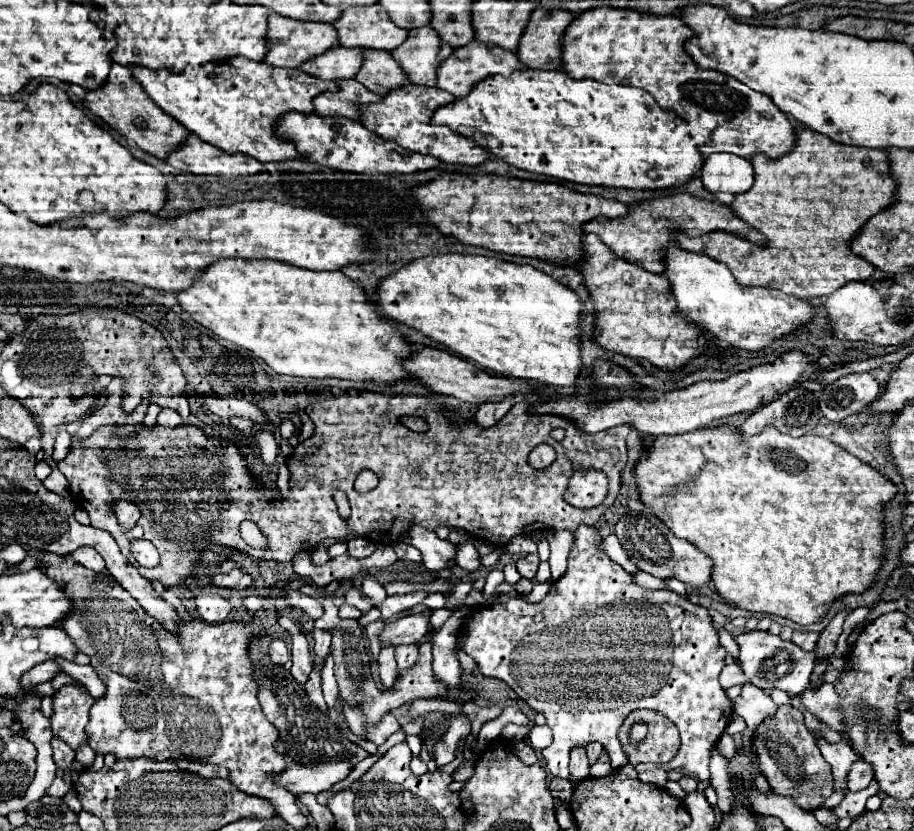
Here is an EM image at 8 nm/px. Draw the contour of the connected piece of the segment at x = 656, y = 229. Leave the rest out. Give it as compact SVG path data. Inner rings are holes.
M687 193L671 195L671 197L661 197L653 201L645 201L639 205L629 207L629 213L619 219L595 219L583 225L587 233L595 233L605 245L609 245L621 259L635 263L651 273L663 273L665 271L665 247L675 245L673 233L681 231L689 237L699 237L711 231L727 231L731 235L737 235L739 239L747 239L755 245L767 245L765 235L761 235L755 227L747 225L743 219L739 219L727 205L713 203L713 201L703 201L695 199Z

